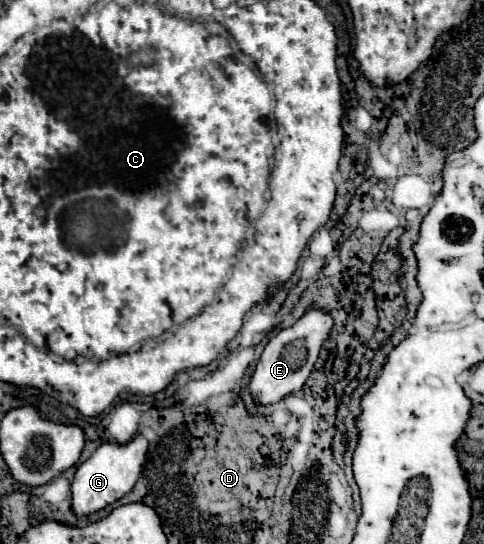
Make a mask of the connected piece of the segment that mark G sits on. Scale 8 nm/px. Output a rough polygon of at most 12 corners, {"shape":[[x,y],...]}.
{"shape":[[149,441],[101,443],[77,467],[73,511],[95,513],[137,481]]}

